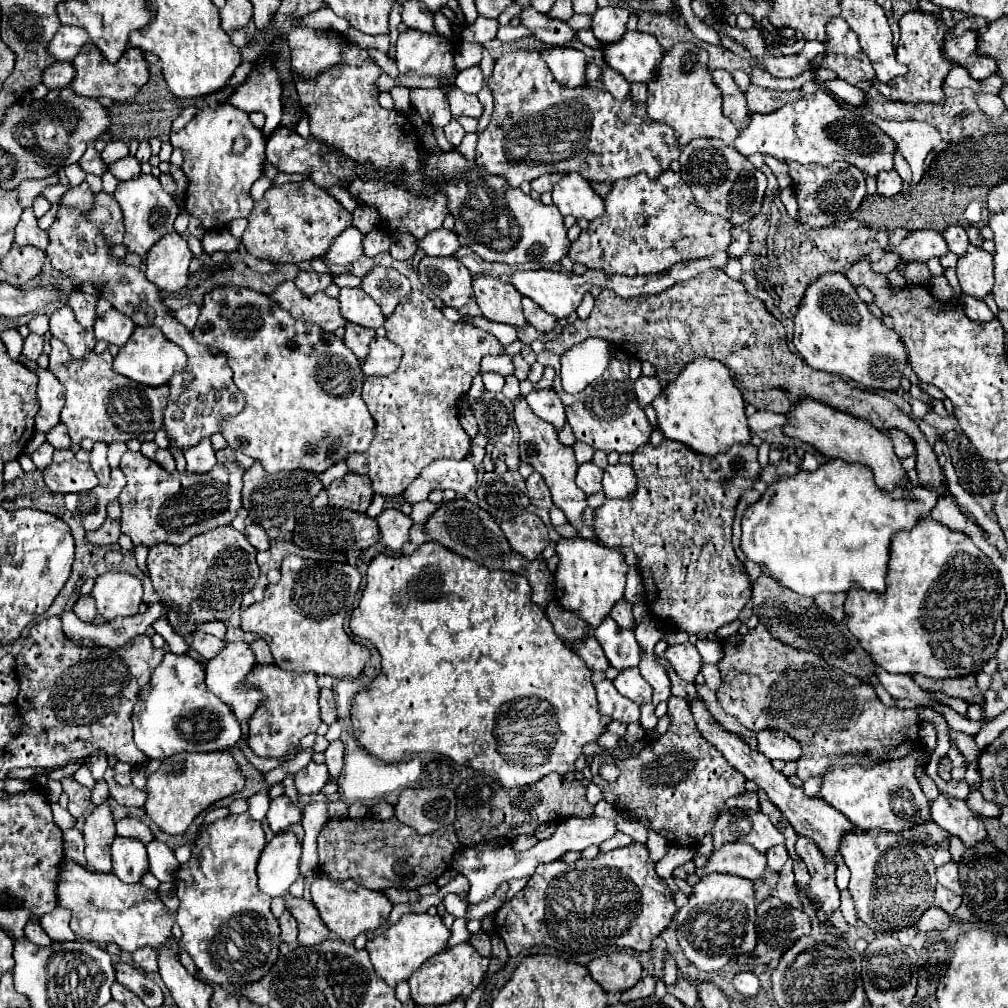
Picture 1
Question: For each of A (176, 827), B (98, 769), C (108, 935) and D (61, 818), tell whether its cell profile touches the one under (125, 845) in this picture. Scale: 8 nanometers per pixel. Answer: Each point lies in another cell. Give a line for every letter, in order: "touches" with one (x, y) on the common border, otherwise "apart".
A: apart
B: apart
C: touches (122, 881)
D: apart

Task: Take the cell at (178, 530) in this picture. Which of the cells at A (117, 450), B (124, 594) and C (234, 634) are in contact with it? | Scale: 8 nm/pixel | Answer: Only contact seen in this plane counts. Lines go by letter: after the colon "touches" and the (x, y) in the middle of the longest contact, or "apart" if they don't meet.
A: touches (121, 458)
B: apart
C: apart

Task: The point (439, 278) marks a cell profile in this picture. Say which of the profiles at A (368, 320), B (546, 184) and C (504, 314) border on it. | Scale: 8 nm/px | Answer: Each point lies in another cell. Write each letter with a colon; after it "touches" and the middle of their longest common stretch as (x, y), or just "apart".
A: apart
B: apart
C: touches (471, 284)

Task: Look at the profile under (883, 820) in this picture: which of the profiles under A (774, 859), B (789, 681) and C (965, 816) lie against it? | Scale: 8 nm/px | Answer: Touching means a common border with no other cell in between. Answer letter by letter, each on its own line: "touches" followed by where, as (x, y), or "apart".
A: apart
B: touches (900, 757)
C: touches (929, 810)

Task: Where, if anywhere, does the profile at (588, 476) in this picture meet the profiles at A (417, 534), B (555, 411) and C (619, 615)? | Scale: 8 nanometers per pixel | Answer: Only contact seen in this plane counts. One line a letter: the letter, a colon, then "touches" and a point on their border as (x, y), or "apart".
A: apart
B: apart
C: apart

